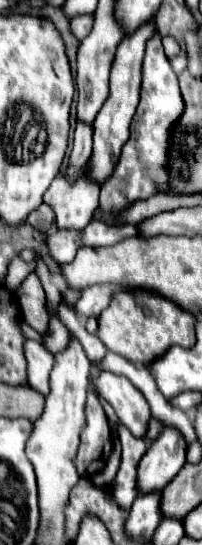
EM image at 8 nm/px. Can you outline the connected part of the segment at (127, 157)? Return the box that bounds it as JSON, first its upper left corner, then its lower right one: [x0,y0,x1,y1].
[100,32,182,212]

